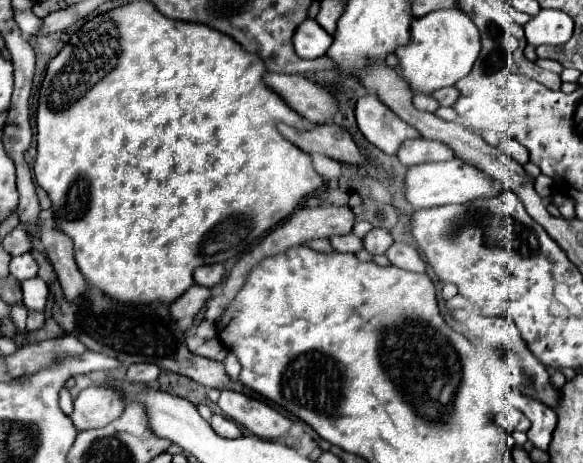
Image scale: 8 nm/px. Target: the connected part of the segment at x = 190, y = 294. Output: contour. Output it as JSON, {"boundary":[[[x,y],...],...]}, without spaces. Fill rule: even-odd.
{"boundary":[[[192,286],[188,288],[176,302],[170,304],[170,314],[174,318],[184,318],[184,316],[196,316],[212,296],[212,290],[206,286]]]}

